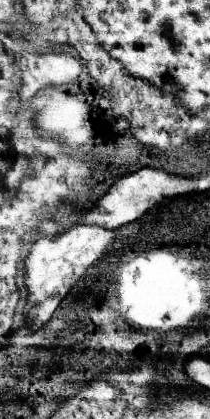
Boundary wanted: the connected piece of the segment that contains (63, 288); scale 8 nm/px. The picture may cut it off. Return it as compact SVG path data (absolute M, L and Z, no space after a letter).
M80 224L74 226L54 238L38 238L32 244L30 256L26 258L26 286L28 286L28 306L26 312L32 308L30 304L38 304L38 314L34 318L34 328L44 326L62 298L76 286L80 276L96 262L100 260L110 246L118 240L116 230L108 230L96 224Z

